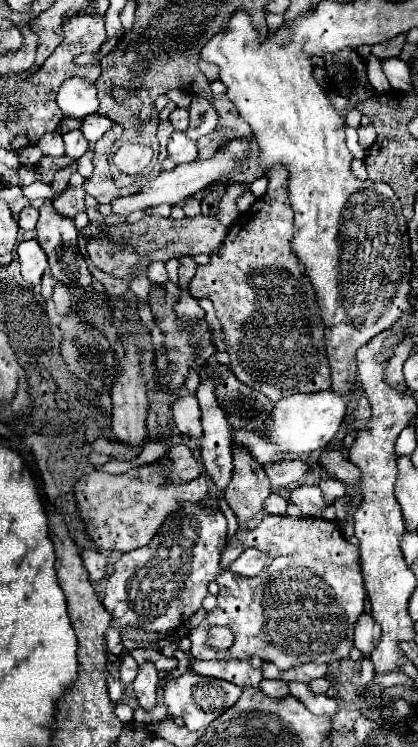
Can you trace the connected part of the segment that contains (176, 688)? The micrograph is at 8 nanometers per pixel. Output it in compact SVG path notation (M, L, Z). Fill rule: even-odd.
M183 673L177 679L171 679L165 683L165 693L163 693L163 703L167 707L167 713L171 717L179 717L183 719L185 727L189 731L197 731L205 725L209 725L213 719L217 719L221 713L225 713L235 701L237 697L241 697L241 687L223 681L223 679L213 679L213 677L203 677L197 673Z

